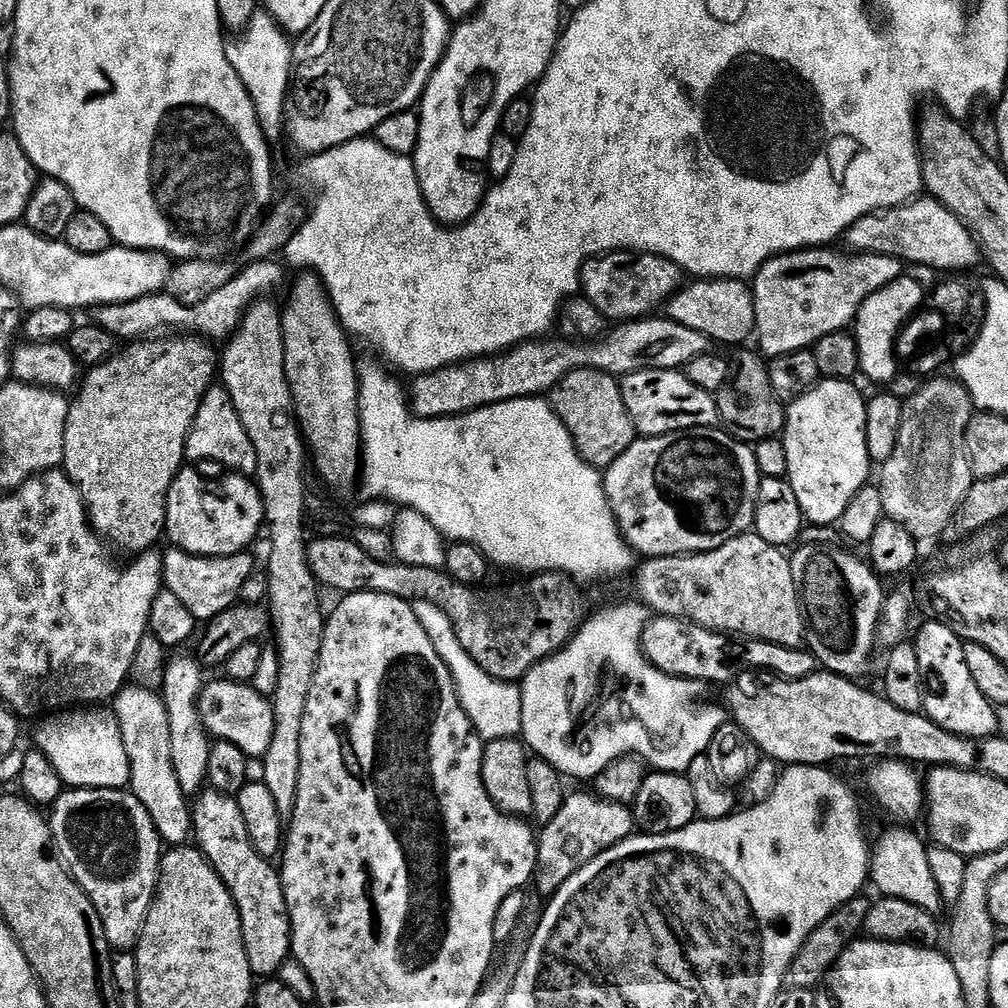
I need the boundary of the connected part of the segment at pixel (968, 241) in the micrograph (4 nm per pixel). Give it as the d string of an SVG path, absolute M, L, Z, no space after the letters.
M920 199L863 216L844 233L843 243L848 243L847 247L853 253L873 252L879 256L893 256L905 265L921 264L924 268L948 272L944 274L960 274L963 268L972 268L982 260L982 249L972 229L964 221L940 201Z

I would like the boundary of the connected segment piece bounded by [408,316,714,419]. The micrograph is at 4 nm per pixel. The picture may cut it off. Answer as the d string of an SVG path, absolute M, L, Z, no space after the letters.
M666 316L645 317L621 323L615 328L599 341L542 338L521 344L504 355L465 361L417 376L411 381L412 388L410 384L408 392L410 407L416 416L424 419L463 415L504 401L535 399L547 395L558 381L576 369L594 368L612 375L628 375L642 369L677 371L714 348L714 342L708 336L669 320Z

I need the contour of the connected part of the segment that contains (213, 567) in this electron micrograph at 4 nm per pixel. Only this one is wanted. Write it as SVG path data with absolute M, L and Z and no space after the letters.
M175 546L169 549L169 552L163 553L166 591L174 594L174 598L178 598L178 602L182 602L182 606L186 606L190 614L194 614L197 622L211 622L216 619L216 616L236 604L240 600L240 592L246 578L252 576L256 570L254 560L248 552L236 553L233 556L191 556L189 552L183 552L181 548Z

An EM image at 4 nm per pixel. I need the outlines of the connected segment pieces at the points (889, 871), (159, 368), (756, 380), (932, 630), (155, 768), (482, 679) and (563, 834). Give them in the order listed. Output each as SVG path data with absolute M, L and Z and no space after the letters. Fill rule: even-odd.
M892 828L880 841L875 841L874 853L870 858L870 880L880 891L881 897L902 898L902 902L914 902L916 906L922 906L927 912L939 913L939 908L946 904L944 896L940 892L938 882L934 882L934 870L930 866L928 857L929 845L923 844L914 833L908 828Z
M168 334L163 338L141 338L135 342L128 342L123 345L124 349L120 353L109 355L103 362L97 363L92 373L83 377L74 399L68 405L68 417L66 418L66 434L64 435L64 463L62 470L74 482L74 486L82 494L84 506L88 509L88 518L93 528L100 533L101 537L109 545L121 548L124 552L139 554L155 549L160 536L165 535L166 529L166 502L168 501L168 491L174 482L174 478L185 467L186 457L184 454L184 444L188 441L188 435L192 429L194 418L204 401L204 395L208 389L213 387L218 376L218 352L216 352L207 339L196 334Z
M755 351L748 352L735 365L730 383L722 391L715 393L719 423L724 431L736 440L753 446L762 440L775 440L783 433L788 417L785 401L778 398L768 373L769 361Z
M951 623L948 624L928 624L914 637L918 650L918 662L922 665L926 685L924 712L935 724L942 726L942 730L950 730L955 736L985 740L987 736L997 735L1001 731L1000 720L996 717L998 708L985 698L982 690L978 690L978 682L974 682L974 674L970 674L970 666L966 662L965 641L961 640L959 631Z
M126 686L115 698L114 715L128 754L130 791L146 806L161 841L168 846L184 846L193 839L192 808L189 797L178 786L174 758L170 758L170 718L159 691L143 686Z
M417 599L414 607L426 634L430 634L430 642L434 642L434 650L438 650L438 654L452 672L460 704L466 710L472 725L476 727L476 732L479 733L481 740L487 742L498 738L519 737L522 732L520 688L515 683L496 680L490 674L486 674L486 670L482 670L482 666L478 666L478 662L474 662L474 658L470 658L470 654L466 654L462 642L458 642L458 634L454 632L450 618L446 616L443 609L422 599Z
M595 791L565 795L562 810L549 824L543 825L538 836L540 862L538 884L545 894L558 891L586 862L598 854L627 840L634 832L634 812L629 805L605 800ZM544 831L544 832L543 832Z

